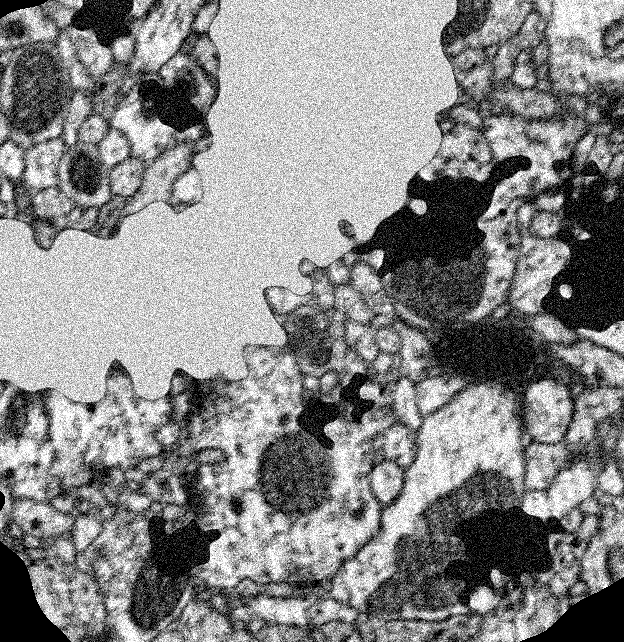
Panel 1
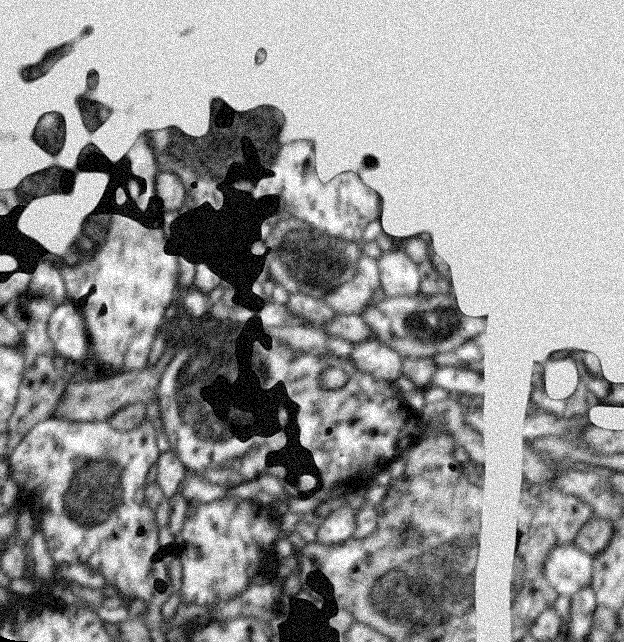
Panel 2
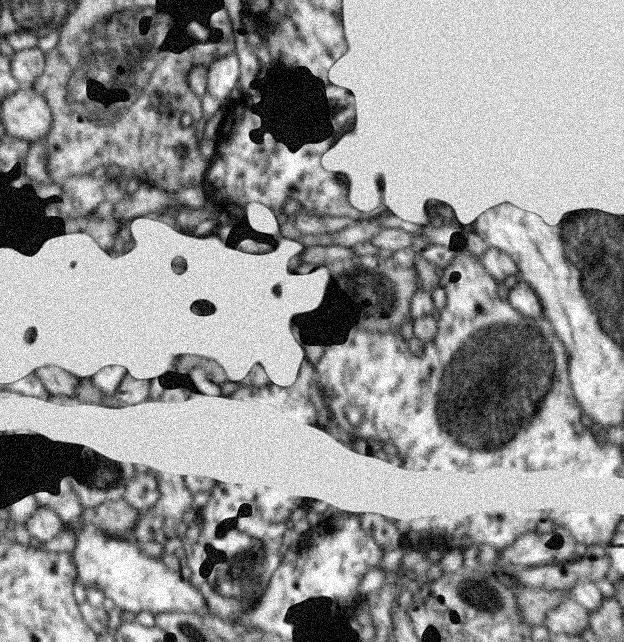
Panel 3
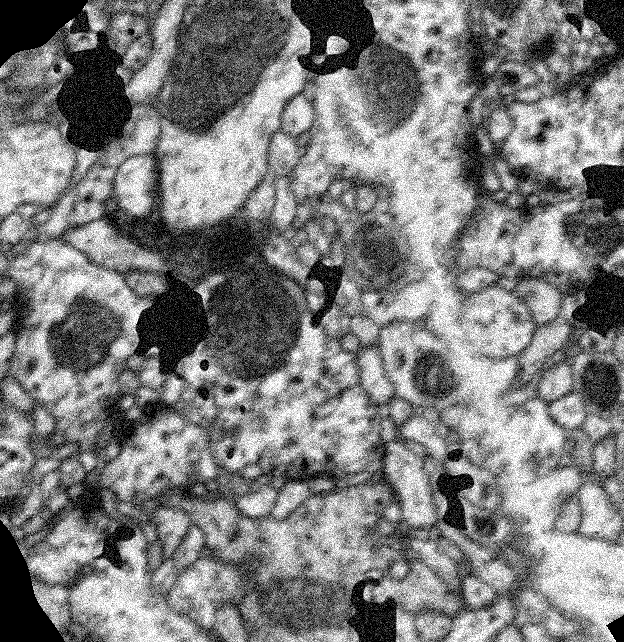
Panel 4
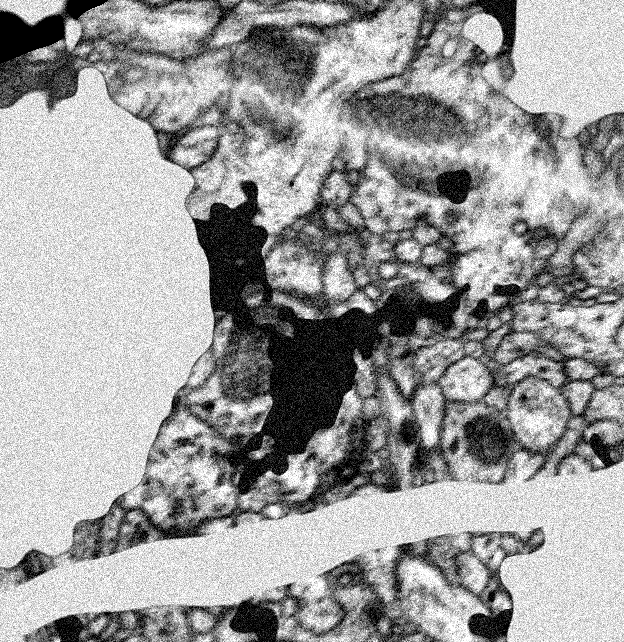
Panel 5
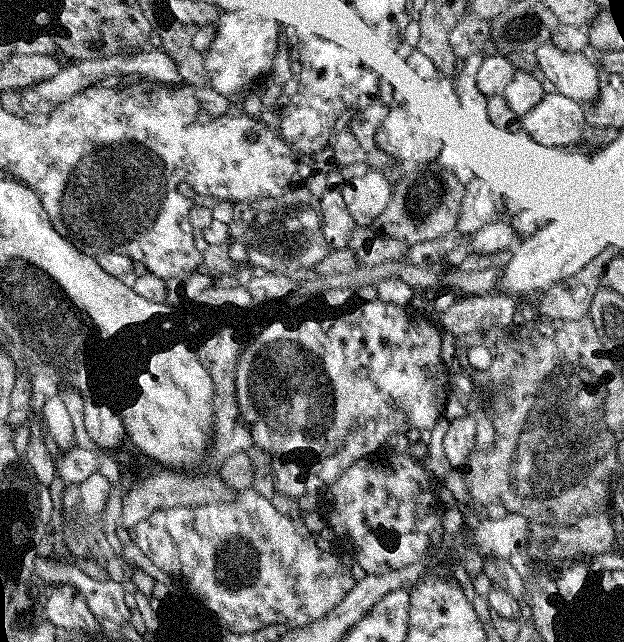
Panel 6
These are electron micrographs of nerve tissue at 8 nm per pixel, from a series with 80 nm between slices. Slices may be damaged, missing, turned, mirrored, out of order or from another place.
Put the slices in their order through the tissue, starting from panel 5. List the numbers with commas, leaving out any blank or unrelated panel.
5, 6, 3, 2, 4, 1

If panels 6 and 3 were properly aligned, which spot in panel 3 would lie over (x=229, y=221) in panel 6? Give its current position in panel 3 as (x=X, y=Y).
(x=399, y=320)

